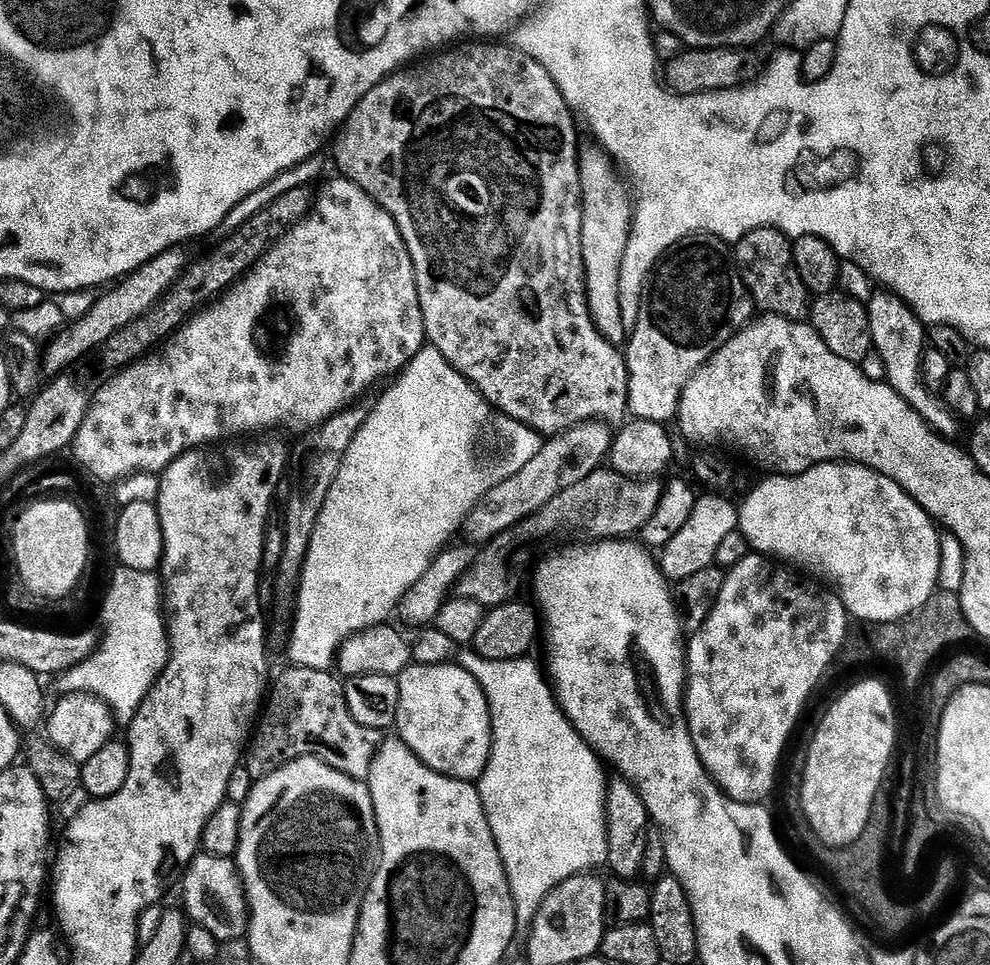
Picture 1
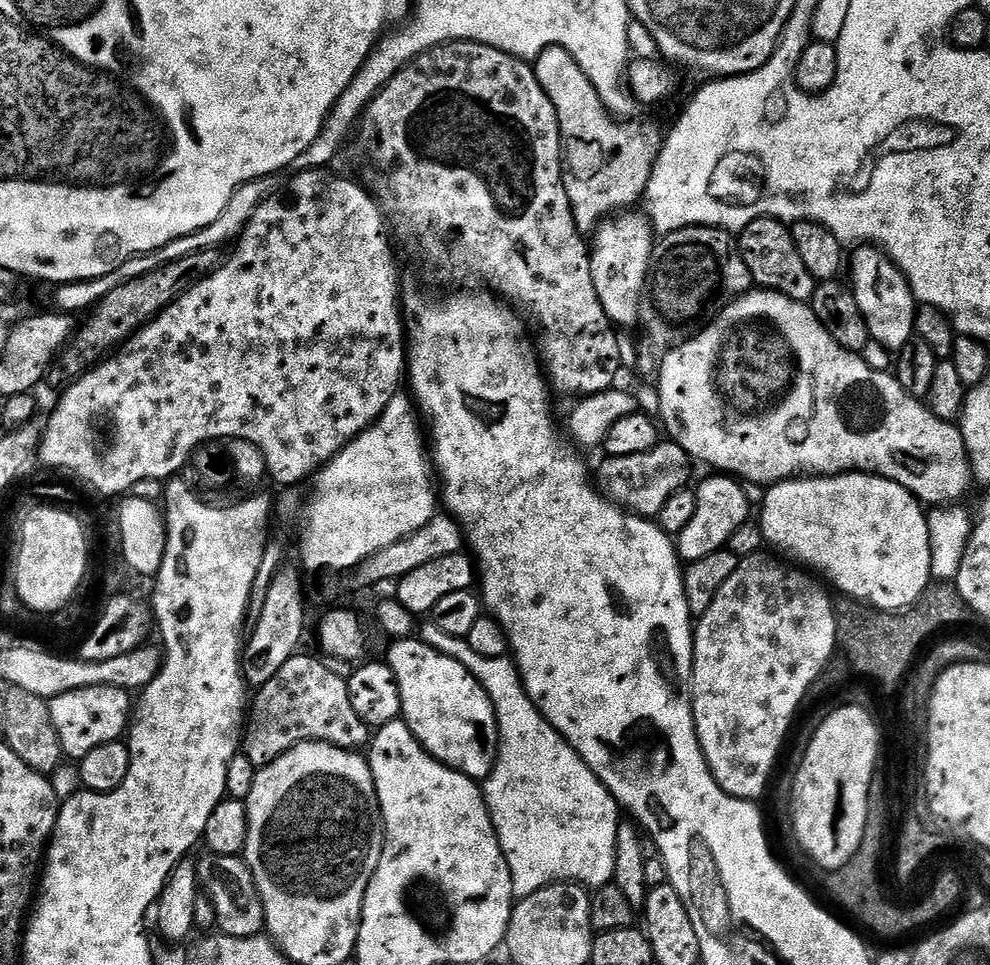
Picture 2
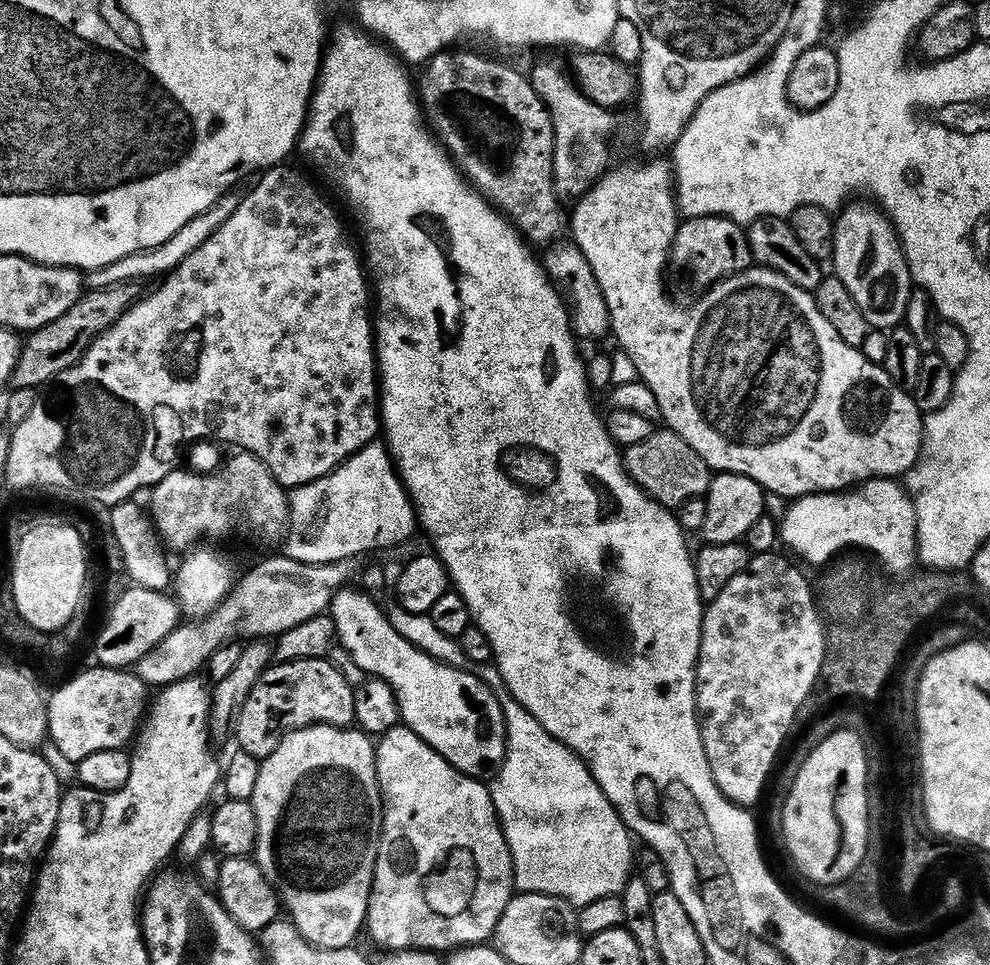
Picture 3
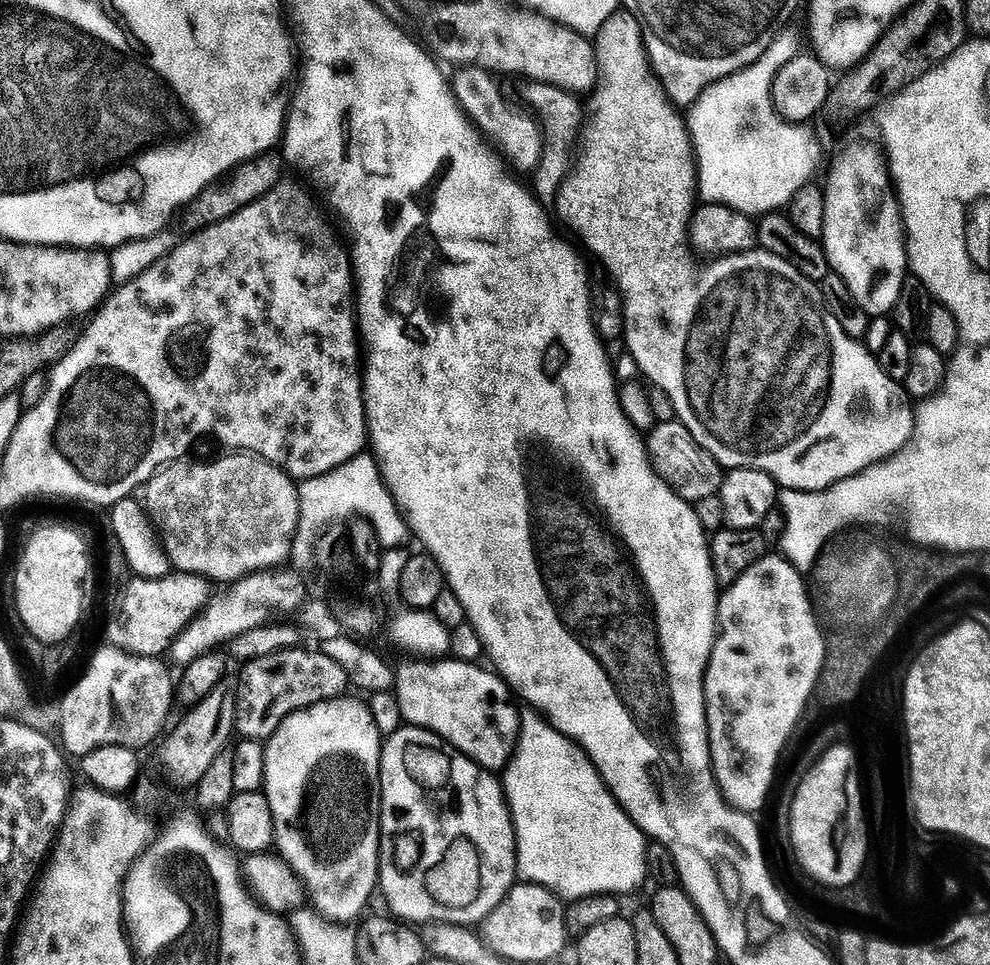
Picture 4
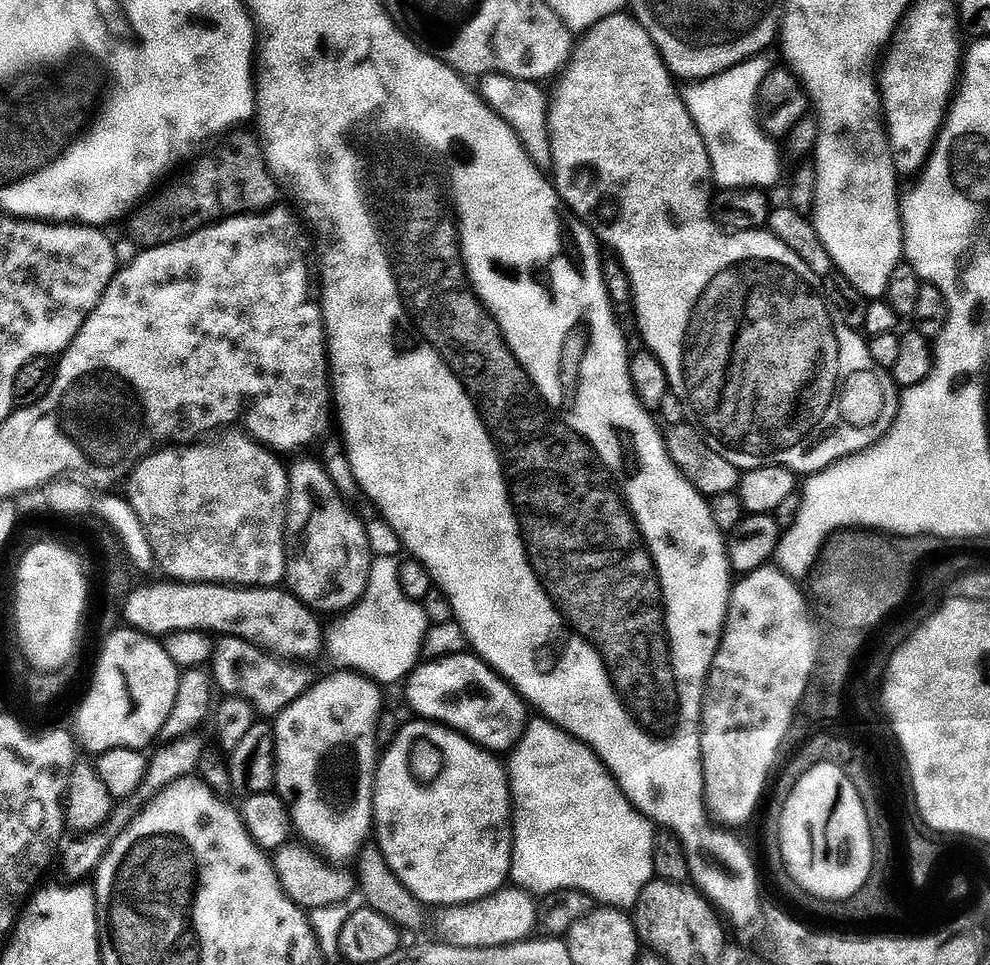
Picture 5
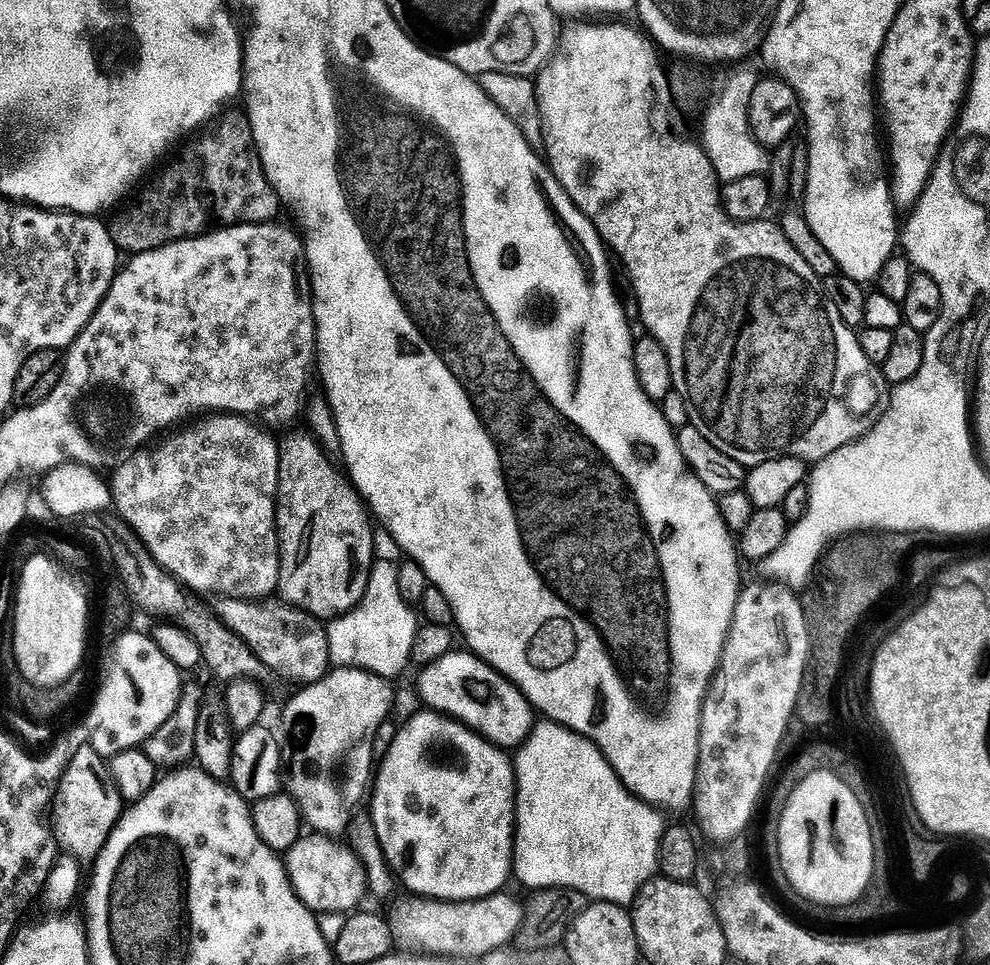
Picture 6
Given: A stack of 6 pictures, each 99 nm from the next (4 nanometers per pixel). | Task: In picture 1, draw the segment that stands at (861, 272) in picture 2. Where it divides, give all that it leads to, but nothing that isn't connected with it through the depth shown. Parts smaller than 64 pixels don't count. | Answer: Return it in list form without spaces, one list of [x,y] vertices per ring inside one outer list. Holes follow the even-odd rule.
[[[891,290],[880,293],[866,304],[870,318],[870,334],[875,352],[881,356],[886,368],[886,382],[908,403],[917,414],[936,432],[945,438],[955,437],[958,417],[944,404],[937,393],[924,385],[920,374],[920,363],[926,347],[926,325],[912,313],[912,308],[901,296]]]

